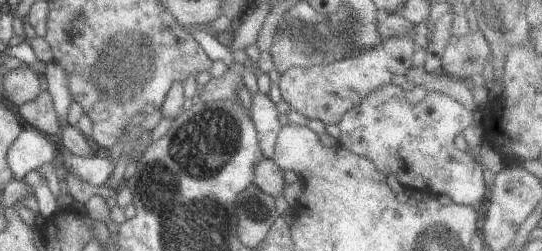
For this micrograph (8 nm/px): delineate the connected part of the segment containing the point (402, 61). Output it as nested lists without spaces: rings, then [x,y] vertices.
[[[412,35],[393,36],[383,39],[382,44],[361,51],[356,56],[342,57],[325,65],[290,67],[280,73],[277,86],[282,100],[288,104],[290,110],[325,125],[334,125],[344,112],[360,102],[369,92],[390,83],[394,75],[404,75],[411,66],[410,58],[415,49]]]

